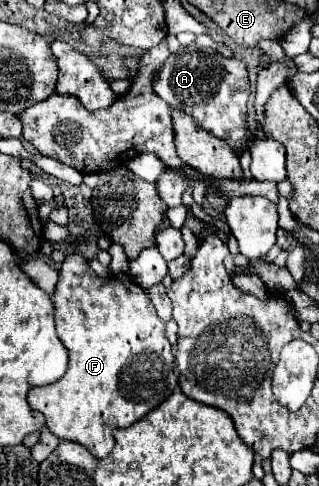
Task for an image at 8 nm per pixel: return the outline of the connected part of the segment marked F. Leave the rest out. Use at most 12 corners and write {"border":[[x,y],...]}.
{"border":[[66,255],[70,365],[28,403],[104,459],[178,387],[166,323],[130,277]]}

